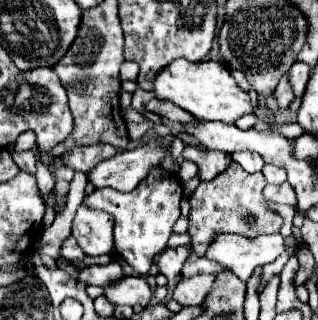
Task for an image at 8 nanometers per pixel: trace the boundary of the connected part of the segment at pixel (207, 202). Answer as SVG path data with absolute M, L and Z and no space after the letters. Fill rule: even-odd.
M231 163L231 167L219 173L211 181L201 181L199 187L191 193L191 213L189 213L189 229L191 247L195 253L203 255L205 247L213 241L217 233L235 233L243 237L257 237L261 233L275 233L281 227L281 217L273 213L263 197L265 177L263 173L247 173L239 163ZM255 215L257 223L253 227L245 225L245 217Z

